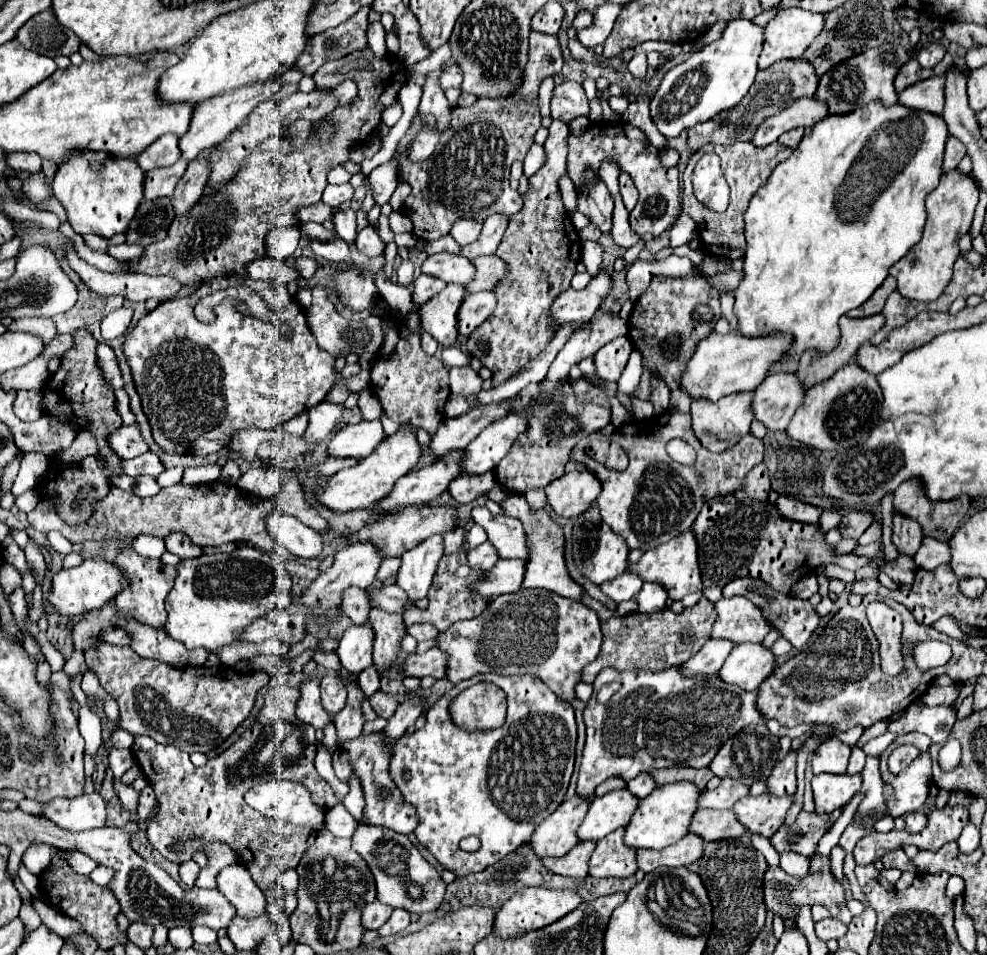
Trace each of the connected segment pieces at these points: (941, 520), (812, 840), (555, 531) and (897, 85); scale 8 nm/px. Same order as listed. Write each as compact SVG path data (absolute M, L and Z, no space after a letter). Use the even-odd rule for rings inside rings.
M902 483L894 491L894 513L920 523L924 537L948 541L956 527L964 521L970 509L970 499L960 497L952 503L928 503L916 483Z
M800 811L794 825L782 825L772 835L770 843L778 853L794 851L798 855L810 857L826 831L828 831L828 815Z
M508 495L500 503L500 507L502 507L504 515L516 517L524 525L530 559L526 559L526 573L524 573L522 587L526 587L526 589L534 589L534 587L536 589L548 589L552 593L558 593L562 597L572 597L572 599L578 599L580 595L584 595L584 589L580 585L576 585L568 577L568 571L564 567L564 537L562 537L562 529L552 521L552 517L544 509L538 511L538 513L528 511L528 503L526 503L524 495Z
M908 61L908 63L904 63L900 67L900 71L898 71L896 79L894 79L894 89L900 93L906 87L910 87L910 85L922 81L922 79L928 79L928 77L932 77L932 69L922 69L918 65L918 61Z

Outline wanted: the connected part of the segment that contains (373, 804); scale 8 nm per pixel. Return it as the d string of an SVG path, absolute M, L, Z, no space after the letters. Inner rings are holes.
M372 733L372 735L360 735L358 739L352 739L352 743L344 743L344 749L350 755L352 769L360 777L362 791L366 797L366 809L362 823L376 825L376 827L388 827L396 833L412 833L412 827L416 827L416 811L412 807L404 805L400 799L400 791L396 791L396 785L392 783L388 775L388 759L392 755L390 747L384 747L384 735Z

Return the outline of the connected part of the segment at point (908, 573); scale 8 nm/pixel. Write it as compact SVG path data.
M906 555L898 557L896 563L882 565L882 571L896 583L896 585L912 585L914 583L914 573L916 573L916 565L912 559L908 559Z

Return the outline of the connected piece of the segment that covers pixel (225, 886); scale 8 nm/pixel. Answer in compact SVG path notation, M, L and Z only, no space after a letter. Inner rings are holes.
M228 865L218 875L218 891L236 909L236 917L256 919L266 913L266 897L252 881L246 867Z

